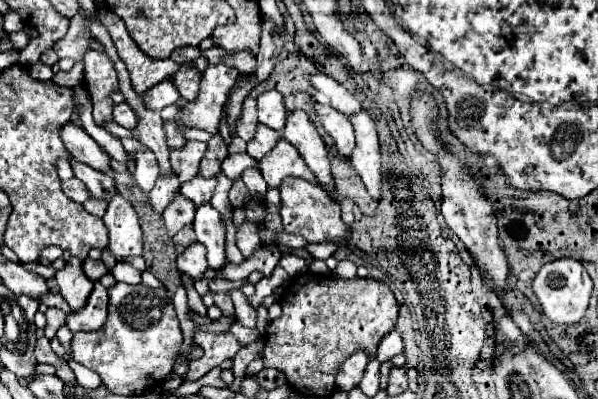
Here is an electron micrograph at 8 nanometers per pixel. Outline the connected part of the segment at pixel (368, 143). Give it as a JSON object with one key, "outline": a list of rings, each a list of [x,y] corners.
{"outline":[[[365,110],[351,114],[349,120],[355,128],[355,138],[357,138],[357,146],[351,152],[349,162],[365,182],[369,194],[377,200],[381,188],[381,152],[379,152],[375,122]]]}

